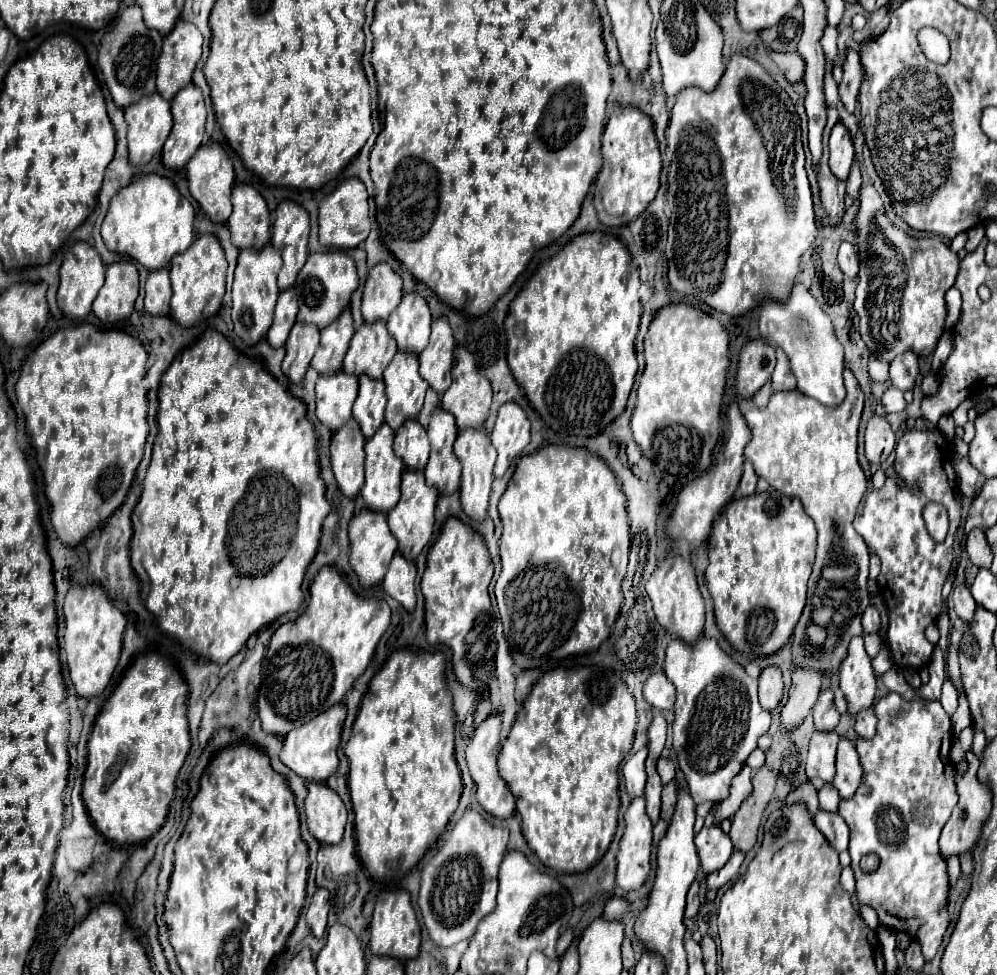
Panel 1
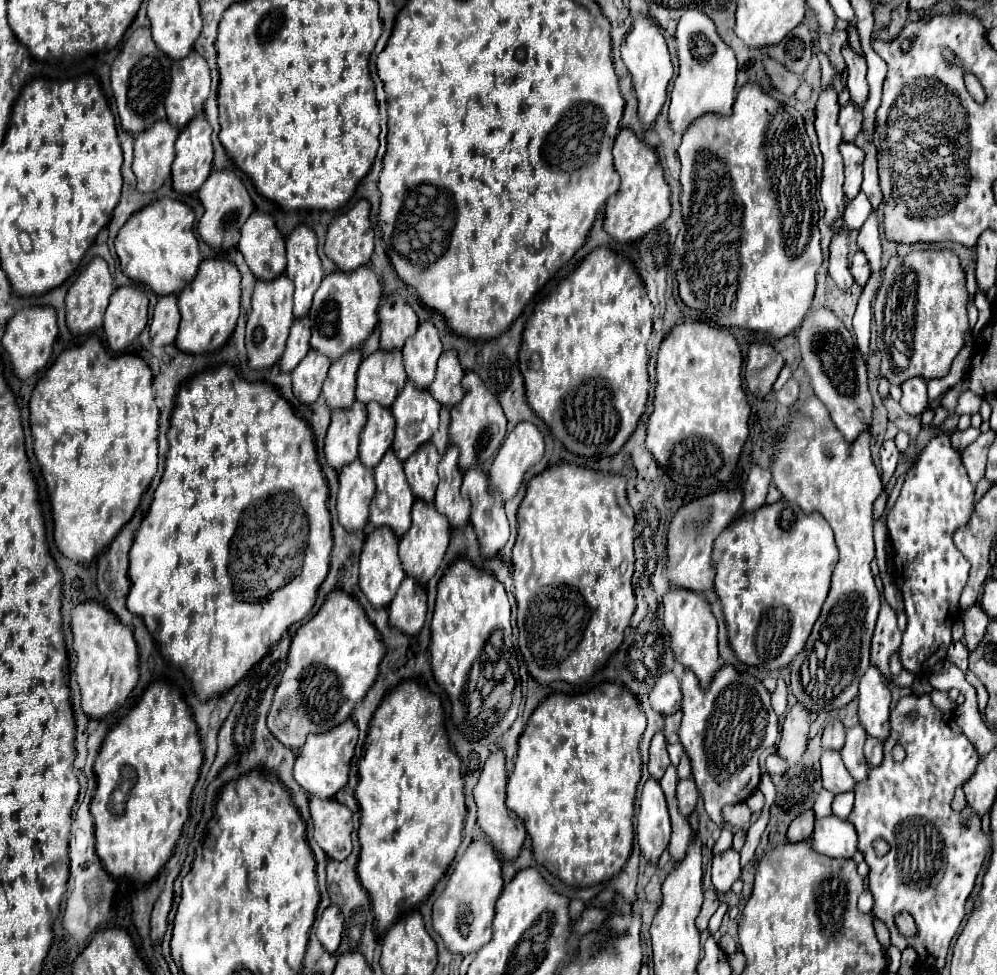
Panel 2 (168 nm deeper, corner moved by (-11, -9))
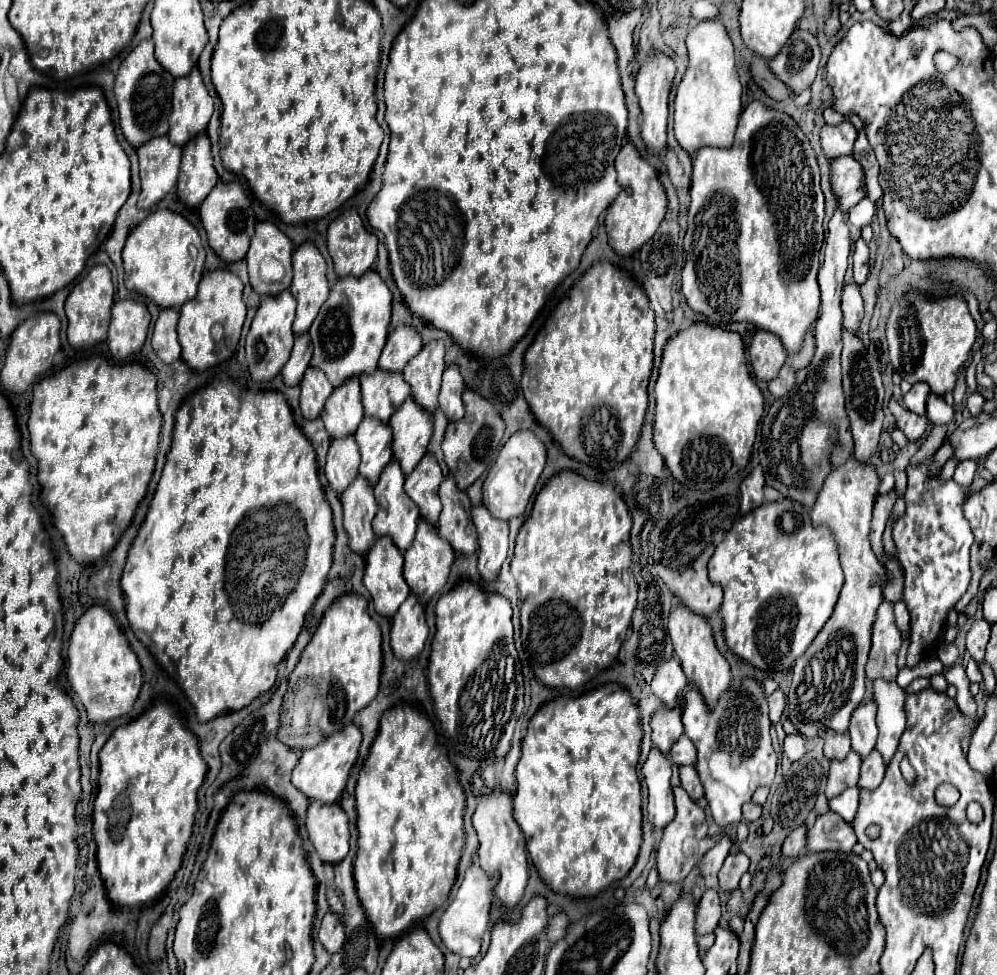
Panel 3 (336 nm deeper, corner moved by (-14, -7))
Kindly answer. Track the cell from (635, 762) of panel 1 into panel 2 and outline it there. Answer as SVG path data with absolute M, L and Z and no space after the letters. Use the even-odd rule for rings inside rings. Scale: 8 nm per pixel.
M657 732L651 740L651 748L649 748L649 776L655 780L661 780L661 776L665 774L665 768L669 766L669 754L667 754L667 742L663 732Z

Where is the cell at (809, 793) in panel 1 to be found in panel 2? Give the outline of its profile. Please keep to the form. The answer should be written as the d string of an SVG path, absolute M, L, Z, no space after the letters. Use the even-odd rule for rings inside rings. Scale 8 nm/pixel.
M805 810L801 816L797 816L797 820L789 826L787 830L787 840L805 840L811 836L813 832L813 824L815 824L815 812L813 810Z

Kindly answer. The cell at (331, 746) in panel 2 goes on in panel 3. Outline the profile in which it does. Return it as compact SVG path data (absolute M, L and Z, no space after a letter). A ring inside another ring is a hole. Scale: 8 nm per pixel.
M348 724L346 728L334 732L326 740L322 740L318 746L304 750L298 766L292 772L292 784L302 794L306 794L306 798L310 798L310 800L320 800L320 802L328 802L328 804L338 802L342 790L346 788L350 768L354 766L354 762L358 758L360 742L362 742L362 732L358 730L356 724Z

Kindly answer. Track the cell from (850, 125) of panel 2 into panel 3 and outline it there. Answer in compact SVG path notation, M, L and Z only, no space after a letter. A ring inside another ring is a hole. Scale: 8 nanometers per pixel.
M848 122L838 124L838 126L824 124L824 128L820 132L820 144L822 144L826 158L834 160L834 158L852 154L852 146L854 146L856 136L858 136L856 128Z

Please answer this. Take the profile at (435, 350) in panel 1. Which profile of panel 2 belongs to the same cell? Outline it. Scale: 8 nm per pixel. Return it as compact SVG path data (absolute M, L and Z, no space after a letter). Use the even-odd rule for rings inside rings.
M455 350L443 352L437 364L437 376L429 388L429 392L435 396L441 406L455 406L463 398L463 388L461 388L461 378L463 378L463 368L459 364L459 356Z

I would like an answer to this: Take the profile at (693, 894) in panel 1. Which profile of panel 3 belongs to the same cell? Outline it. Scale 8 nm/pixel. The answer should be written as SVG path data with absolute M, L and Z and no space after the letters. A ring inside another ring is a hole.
M706 890L698 902L696 910L696 934L704 936L714 932L720 920L720 900L716 890Z

